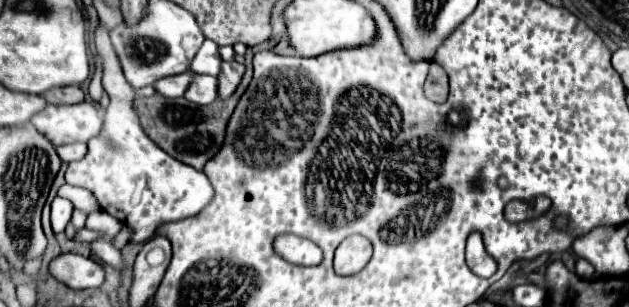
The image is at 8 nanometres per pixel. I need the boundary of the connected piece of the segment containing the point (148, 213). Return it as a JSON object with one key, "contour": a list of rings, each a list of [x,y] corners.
{"contour":[[[100,25],[96,29],[96,47],[104,59],[102,85],[110,95],[110,105],[106,109],[104,129],[88,141],[88,155],[68,165],[66,183],[92,191],[102,211],[122,223],[128,223],[134,229],[132,241],[144,243],[160,225],[200,213],[212,201],[214,189],[202,171],[172,159],[166,151],[156,147],[148,135],[144,135],[134,109],[136,93],[124,79],[124,71],[108,39],[108,31]]]}

